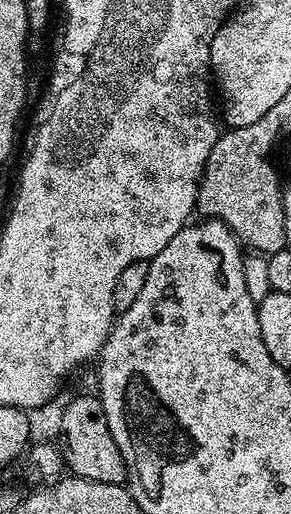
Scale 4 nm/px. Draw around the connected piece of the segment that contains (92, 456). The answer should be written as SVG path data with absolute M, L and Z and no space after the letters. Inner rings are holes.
M96 393L81 394L62 408L59 449L70 475L116 486L126 481L125 461L119 452L119 444L115 444L115 436L111 436L111 428L107 428L107 416Z

